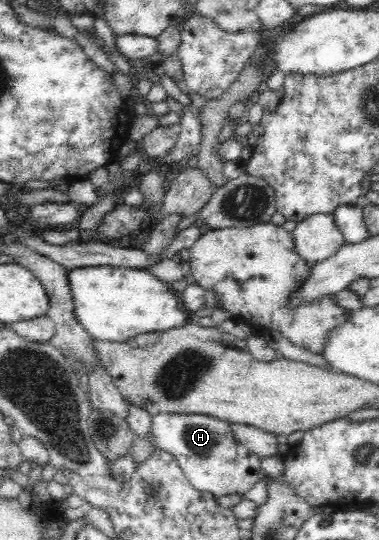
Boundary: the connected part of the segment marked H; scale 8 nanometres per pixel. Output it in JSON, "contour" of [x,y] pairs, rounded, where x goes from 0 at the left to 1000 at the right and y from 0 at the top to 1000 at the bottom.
{"contour":[[[422,765],[398,774],[396,813],[409,831],[449,841],[464,852],[496,894],[512,906],[533,913],[549,911],[570,924],[602,917],[633,917],[633,922],[644,922],[691,881],[689,852],[623,815],[609,785],[599,778],[536,767]]]}

